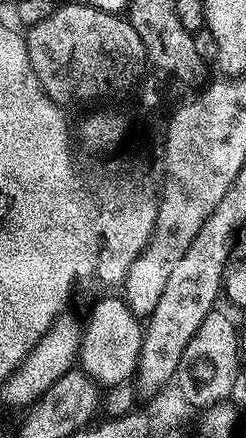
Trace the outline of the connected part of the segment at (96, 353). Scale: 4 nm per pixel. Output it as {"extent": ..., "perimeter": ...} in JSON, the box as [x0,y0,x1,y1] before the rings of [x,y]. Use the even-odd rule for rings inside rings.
{"extent":[78,296,143,389],"perimeter":[[[120,296],[99,300],[92,307],[82,328],[81,349],[78,353],[82,372],[88,374],[94,384],[107,389],[128,382],[137,367],[143,332],[140,320]]]}

